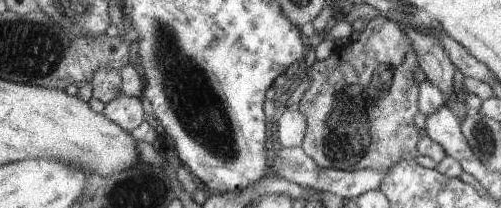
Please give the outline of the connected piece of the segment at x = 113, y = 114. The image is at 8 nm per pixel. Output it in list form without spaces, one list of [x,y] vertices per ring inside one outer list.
[[[120,94],[111,102],[105,103],[103,114],[114,123],[121,125],[126,131],[134,131],[144,121],[148,121],[144,105],[138,97]]]

